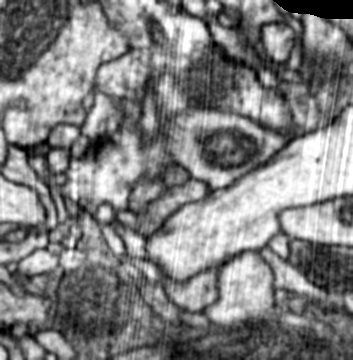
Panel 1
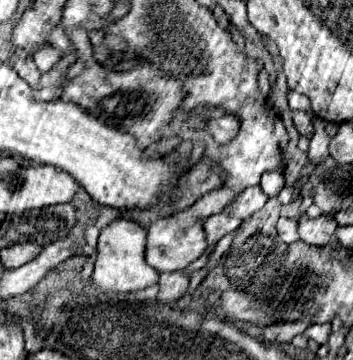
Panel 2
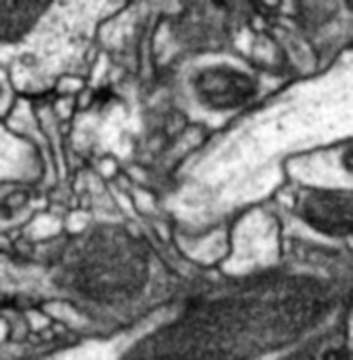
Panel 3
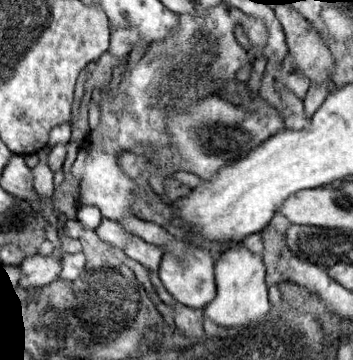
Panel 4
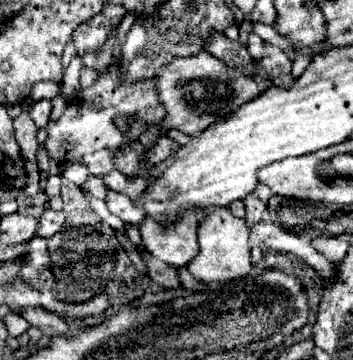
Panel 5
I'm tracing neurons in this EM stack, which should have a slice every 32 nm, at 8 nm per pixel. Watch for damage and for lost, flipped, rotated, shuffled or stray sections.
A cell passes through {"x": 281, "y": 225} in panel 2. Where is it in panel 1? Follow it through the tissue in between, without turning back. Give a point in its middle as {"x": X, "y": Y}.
{"x": 72, "y": 260}

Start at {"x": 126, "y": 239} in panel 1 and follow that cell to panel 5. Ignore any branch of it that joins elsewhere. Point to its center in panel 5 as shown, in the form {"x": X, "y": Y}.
{"x": 121, "y": 205}

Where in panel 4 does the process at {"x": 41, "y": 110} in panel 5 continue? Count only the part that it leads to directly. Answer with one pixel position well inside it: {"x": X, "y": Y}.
{"x": 56, "y": 160}

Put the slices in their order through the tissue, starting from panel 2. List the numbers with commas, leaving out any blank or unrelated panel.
2, 4, 5, 3, 1

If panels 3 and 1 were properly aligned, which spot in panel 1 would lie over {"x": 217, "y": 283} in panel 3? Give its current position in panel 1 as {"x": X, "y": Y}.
{"x": 205, "y": 331}

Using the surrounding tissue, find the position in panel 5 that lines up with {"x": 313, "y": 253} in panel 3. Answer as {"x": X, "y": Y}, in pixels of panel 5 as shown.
{"x": 283, "y": 259}

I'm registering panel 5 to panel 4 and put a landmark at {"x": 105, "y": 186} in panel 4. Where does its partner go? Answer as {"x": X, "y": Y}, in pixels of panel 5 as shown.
{"x": 94, "y": 143}

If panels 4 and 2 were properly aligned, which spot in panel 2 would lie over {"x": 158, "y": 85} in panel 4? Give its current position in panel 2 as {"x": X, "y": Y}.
{"x": 201, "y": 53}

